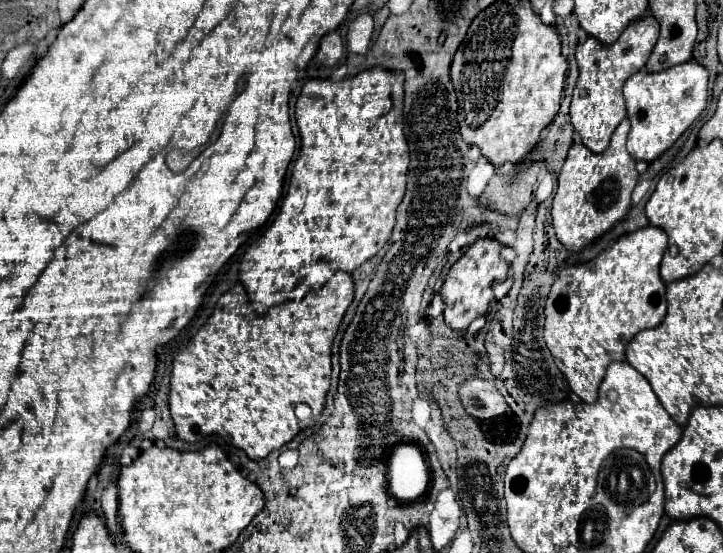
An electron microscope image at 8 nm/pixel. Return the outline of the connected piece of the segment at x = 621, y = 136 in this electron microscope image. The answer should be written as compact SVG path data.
M624 118L614 130L610 144L604 152L594 154L584 144L572 144L568 158L558 176L558 190L552 200L552 222L558 240L574 252L580 252L586 244L610 230L622 220L630 208L630 196L638 182L636 160L626 150L626 136L630 122Z

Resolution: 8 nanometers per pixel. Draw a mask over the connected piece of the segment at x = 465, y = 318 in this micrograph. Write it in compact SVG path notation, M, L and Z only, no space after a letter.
M490 236L478 238L474 244L468 246L466 254L448 270L446 280L440 288L440 294L446 304L444 320L450 328L466 330L474 318L486 314L486 308L488 308L490 300L494 298L492 284L502 282L508 274L508 262L500 254L502 248L504 248L504 244L500 244L496 238L490 238Z

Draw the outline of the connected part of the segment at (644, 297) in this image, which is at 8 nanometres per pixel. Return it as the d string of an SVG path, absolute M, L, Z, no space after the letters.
M644 226L636 232L620 236L610 248L600 252L594 260L574 264L564 268L546 300L544 308L544 340L552 352L556 366L566 376L570 388L582 398L582 402L592 404L598 398L598 386L610 362L624 360L626 344L644 328L656 328L666 314L666 284L658 274L662 254L668 246L666 232L660 226Z

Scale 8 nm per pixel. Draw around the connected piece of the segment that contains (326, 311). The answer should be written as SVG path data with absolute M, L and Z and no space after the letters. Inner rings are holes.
M342 270L320 290L306 294L302 300L282 302L264 314L252 310L246 292L240 288L222 294L212 316L172 364L168 404L178 438L198 442L202 436L220 434L228 444L242 448L248 458L262 460L272 450L280 450L288 444L303 429L300 427L314 425L324 412L326 392L330 388L330 348L342 322L342 314L352 304L352 298L354 280Z

